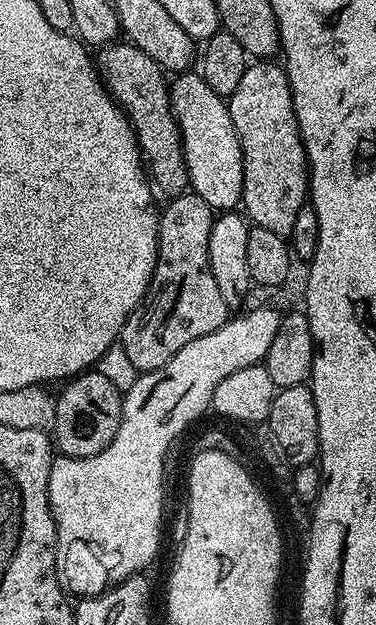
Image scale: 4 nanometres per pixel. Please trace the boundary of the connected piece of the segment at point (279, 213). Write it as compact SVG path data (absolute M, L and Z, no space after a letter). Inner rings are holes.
M257 61L246 66L243 78L235 93L228 96L231 121L235 125L235 133L241 142L243 165L245 166L245 184L241 194L241 203L246 216L256 226L271 229L271 233L288 237L291 229L295 229L295 217L299 217L299 209L307 201L309 193L309 158L299 133L299 125L293 108L291 85L285 75L284 66L273 64L273 61Z

